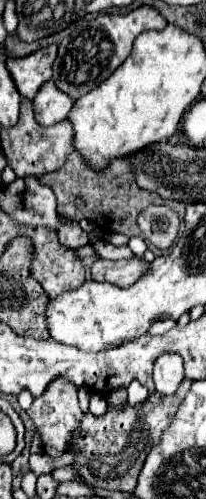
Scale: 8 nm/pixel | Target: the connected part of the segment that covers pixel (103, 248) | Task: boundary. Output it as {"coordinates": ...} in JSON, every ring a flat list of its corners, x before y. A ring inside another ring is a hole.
{"coordinates":[[99,241,99,243,95,243,93,247,95,247,97,255,99,255,99,257,103,257,103,259,113,259,113,257,129,259,129,257,133,257,133,255,131,255,131,249,129,249,127,245,125,245,125,247,115,247,115,245,111,245,111,243]]}

